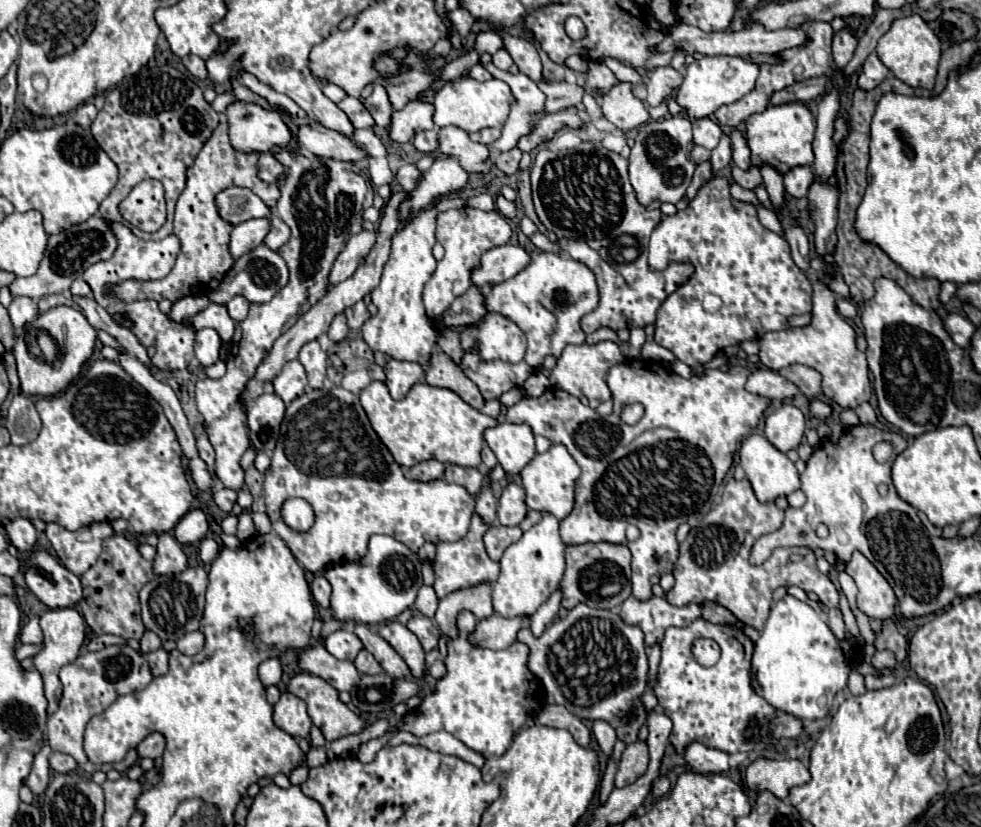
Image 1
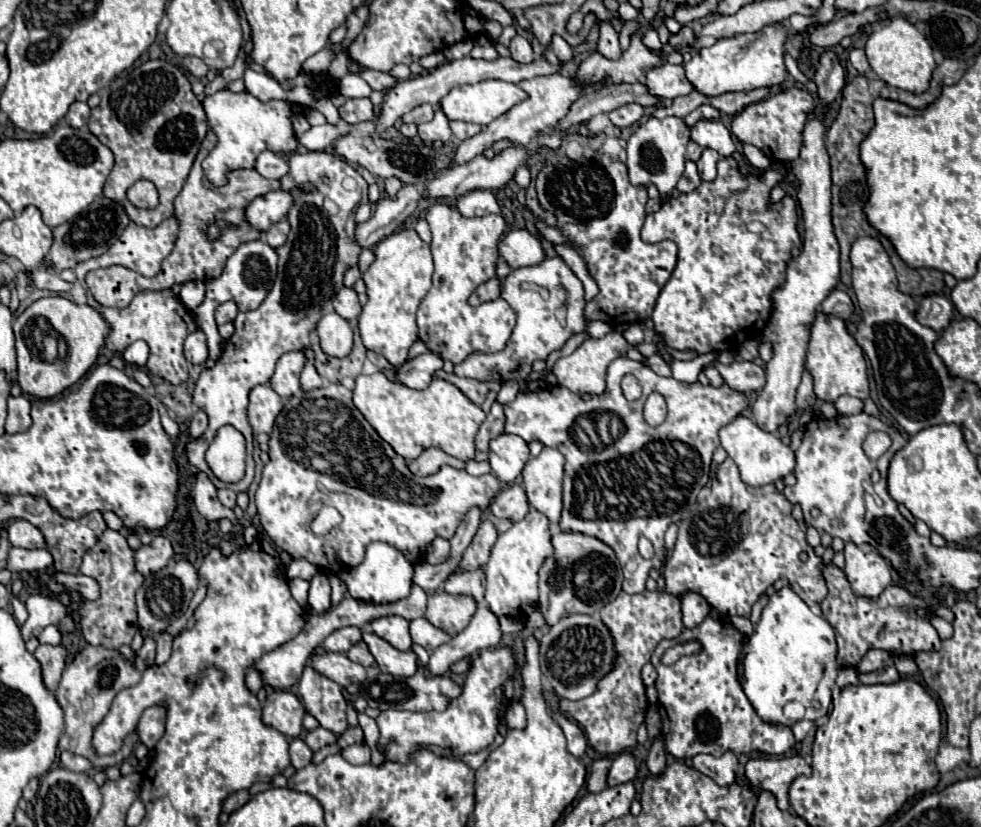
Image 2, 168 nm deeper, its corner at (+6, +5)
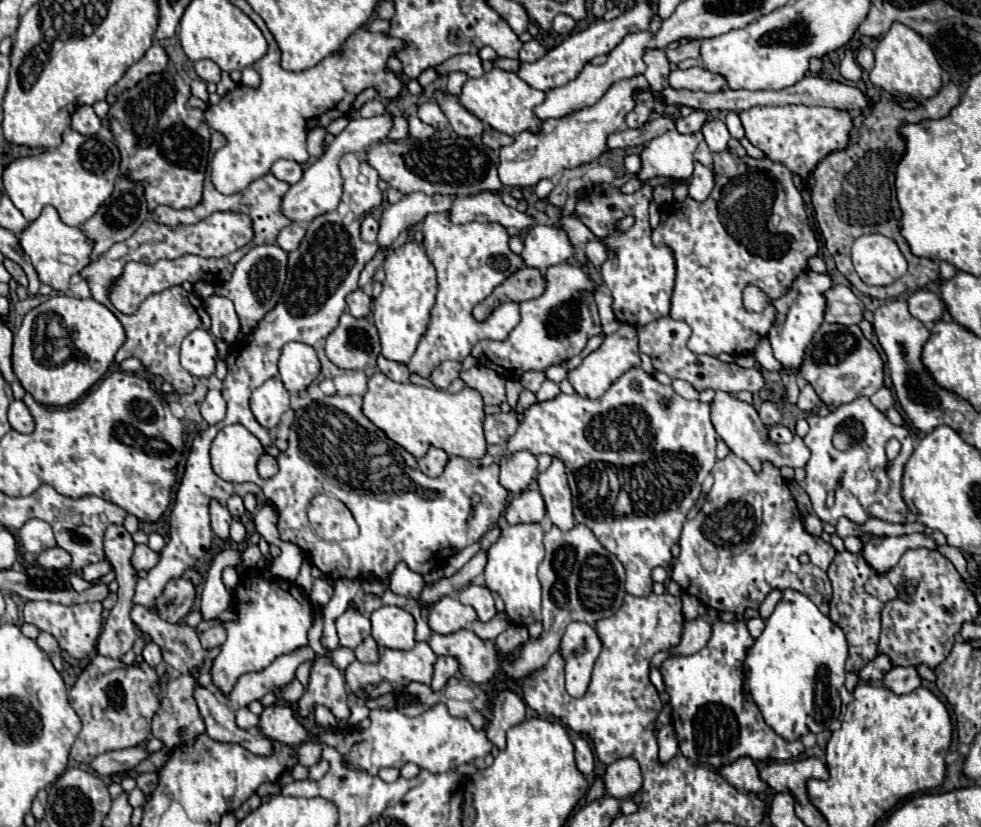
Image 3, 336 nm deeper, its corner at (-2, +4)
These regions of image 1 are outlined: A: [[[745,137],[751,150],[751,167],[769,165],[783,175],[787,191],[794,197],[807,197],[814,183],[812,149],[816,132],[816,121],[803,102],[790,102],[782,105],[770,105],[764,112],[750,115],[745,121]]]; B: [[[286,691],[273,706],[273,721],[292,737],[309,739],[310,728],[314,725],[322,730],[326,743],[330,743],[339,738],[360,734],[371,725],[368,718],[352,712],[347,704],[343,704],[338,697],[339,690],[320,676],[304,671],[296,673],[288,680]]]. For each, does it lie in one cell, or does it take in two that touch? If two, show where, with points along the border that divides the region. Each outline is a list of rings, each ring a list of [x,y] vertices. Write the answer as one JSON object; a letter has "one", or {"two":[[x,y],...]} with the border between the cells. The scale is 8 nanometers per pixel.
{"A":{"two":[[812,167],[810,165],[798,165],[782,174]]},"B":{"two":[[287,692],[293,693],[305,703],[307,713],[313,724]]}}

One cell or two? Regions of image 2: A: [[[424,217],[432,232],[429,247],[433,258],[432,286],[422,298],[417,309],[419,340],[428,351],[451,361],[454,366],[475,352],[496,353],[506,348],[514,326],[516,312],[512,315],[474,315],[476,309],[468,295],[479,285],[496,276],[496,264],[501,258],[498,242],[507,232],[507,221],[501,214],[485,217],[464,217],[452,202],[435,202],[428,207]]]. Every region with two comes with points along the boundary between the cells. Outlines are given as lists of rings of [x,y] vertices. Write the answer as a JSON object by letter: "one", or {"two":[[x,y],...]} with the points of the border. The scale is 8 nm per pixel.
{"A":"one"}

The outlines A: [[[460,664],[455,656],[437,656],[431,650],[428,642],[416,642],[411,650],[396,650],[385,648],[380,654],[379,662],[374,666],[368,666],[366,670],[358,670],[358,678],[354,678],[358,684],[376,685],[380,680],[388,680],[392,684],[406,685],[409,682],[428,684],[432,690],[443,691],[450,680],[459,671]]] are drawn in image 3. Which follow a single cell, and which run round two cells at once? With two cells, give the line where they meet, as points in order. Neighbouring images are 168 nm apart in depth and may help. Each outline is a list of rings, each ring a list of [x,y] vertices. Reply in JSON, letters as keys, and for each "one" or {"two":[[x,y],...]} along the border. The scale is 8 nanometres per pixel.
{"A":{"two":[[437,656],[432,665],[433,671],[429,684]]}}

